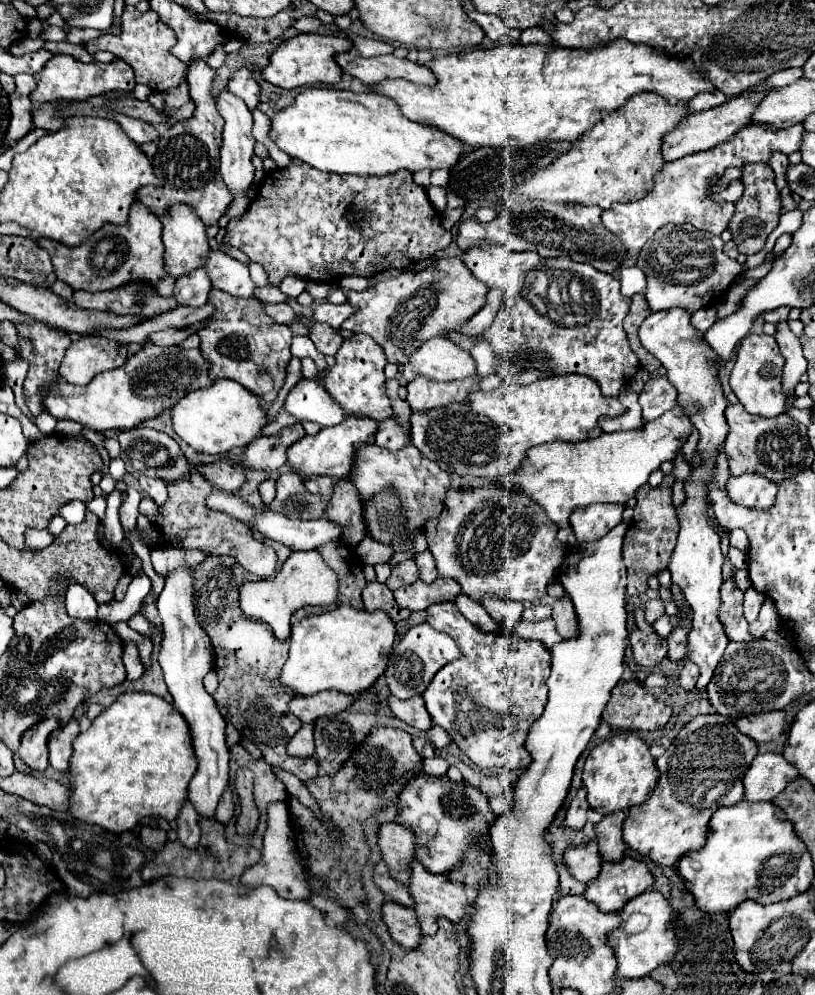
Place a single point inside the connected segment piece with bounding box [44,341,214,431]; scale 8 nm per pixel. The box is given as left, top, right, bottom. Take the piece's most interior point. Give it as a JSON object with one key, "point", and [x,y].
{"point":[152,380]}

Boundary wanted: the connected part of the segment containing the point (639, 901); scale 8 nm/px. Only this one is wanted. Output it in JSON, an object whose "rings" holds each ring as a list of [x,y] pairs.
{"rings":[[[646,891],[634,897],[624,905],[624,909],[618,911],[618,915],[622,917],[620,927],[608,933],[608,943],[612,945],[614,955],[618,959],[618,969],[616,969],[618,979],[642,979],[650,975],[656,967],[674,957],[678,949],[676,937],[672,933],[674,911],[660,893]]]}

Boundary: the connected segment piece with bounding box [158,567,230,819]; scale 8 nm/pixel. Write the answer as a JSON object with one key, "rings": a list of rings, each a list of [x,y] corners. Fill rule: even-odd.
{"rings":[[[176,569],[166,577],[166,587],[160,593],[158,599],[158,611],[162,617],[162,649],[158,655],[158,663],[164,671],[164,681],[168,685],[168,691],[174,699],[176,709],[184,715],[184,719],[190,725],[194,749],[198,757],[198,771],[192,777],[188,785],[186,799],[194,805],[200,817],[214,819],[216,805],[220,801],[220,795],[224,793],[228,785],[228,761],[230,753],[226,749],[224,731],[226,723],[220,717],[220,711],[216,709],[216,703],[212,695],[206,693],[202,679],[208,671],[212,671],[214,665],[214,649],[210,645],[208,635],[198,625],[194,615],[194,595],[192,595],[192,577],[188,573],[190,569]]]}

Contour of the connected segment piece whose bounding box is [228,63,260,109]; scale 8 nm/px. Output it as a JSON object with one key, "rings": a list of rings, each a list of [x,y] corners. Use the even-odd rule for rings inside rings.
{"rings":[[[248,63],[246,67],[234,71],[234,75],[228,83],[230,93],[236,93],[240,99],[244,99],[244,103],[250,109],[254,109],[258,105],[258,99],[260,99],[260,85],[254,81],[252,71],[254,71],[254,65]]]}

